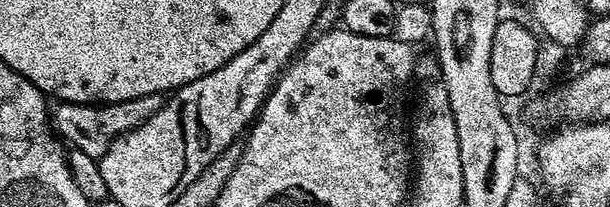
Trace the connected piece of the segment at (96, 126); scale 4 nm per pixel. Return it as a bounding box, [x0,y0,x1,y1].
[53,93,165,159]

